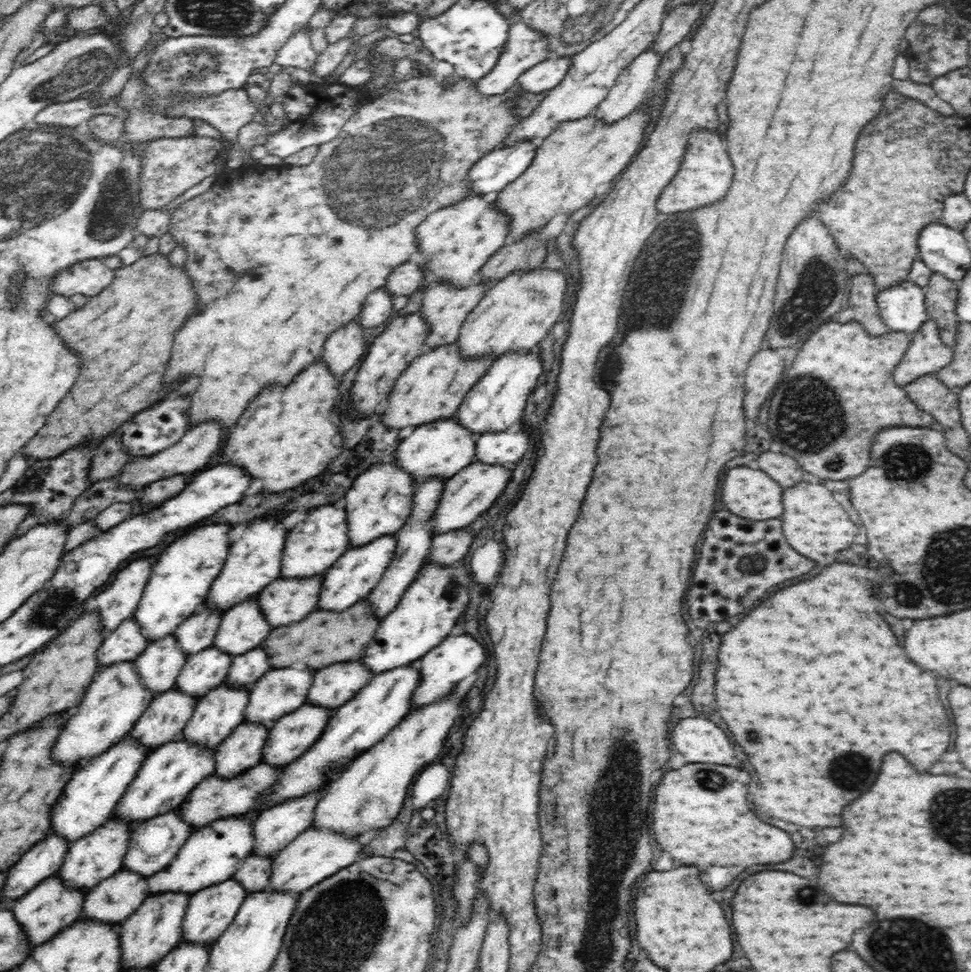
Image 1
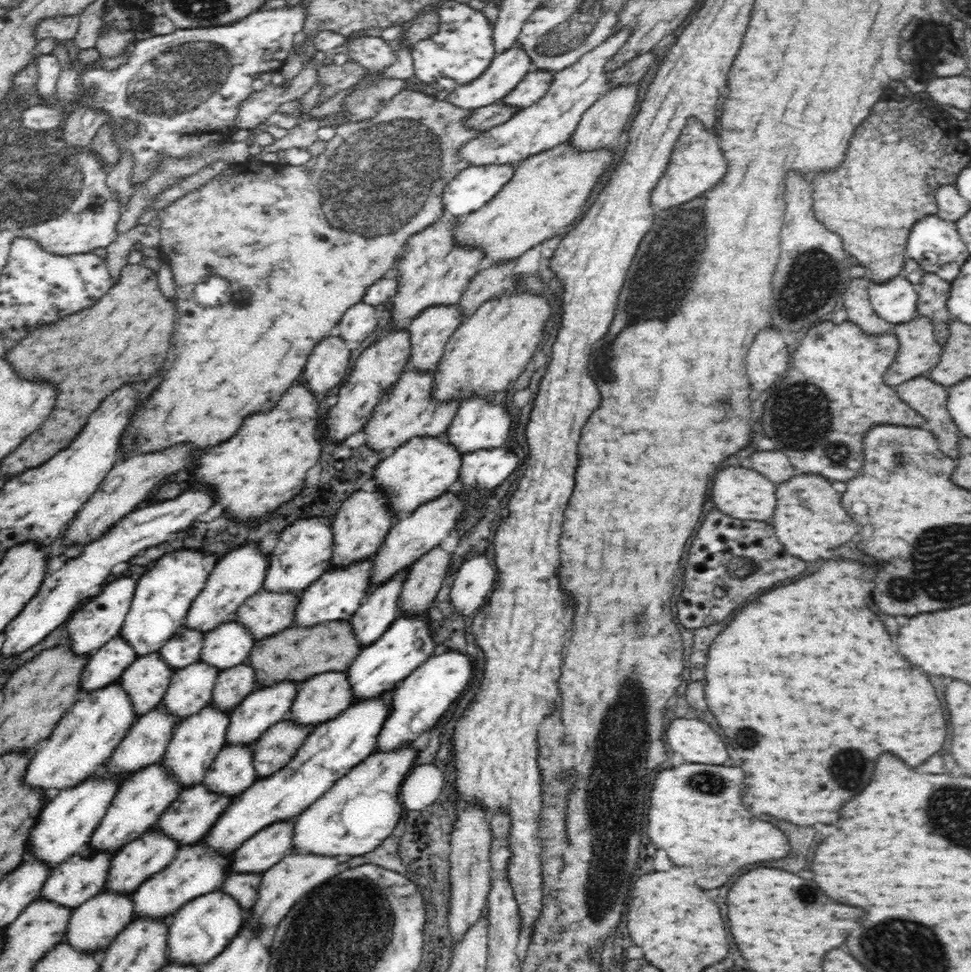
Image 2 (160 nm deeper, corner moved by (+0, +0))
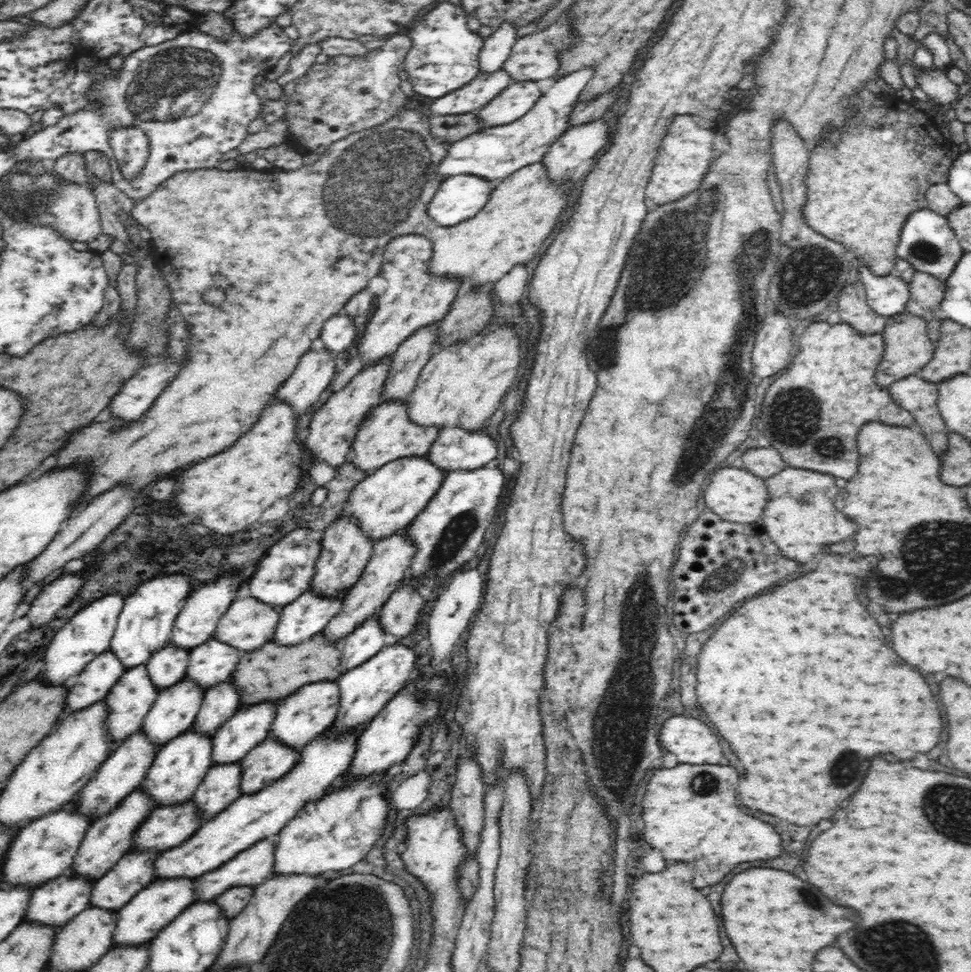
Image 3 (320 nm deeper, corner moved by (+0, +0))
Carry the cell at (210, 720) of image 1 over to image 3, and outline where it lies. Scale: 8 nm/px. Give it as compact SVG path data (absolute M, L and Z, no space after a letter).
M191 727L180 736L166 742L151 762L139 788L152 796L153 804L160 808L192 800L195 790L204 780L208 769L213 765L211 761L212 741L212 735L198 734Z

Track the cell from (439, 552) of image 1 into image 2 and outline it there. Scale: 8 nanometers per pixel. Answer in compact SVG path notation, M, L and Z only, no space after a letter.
M439 544L410 567L397 602L401 614L412 616L427 610L444 584L451 558Z

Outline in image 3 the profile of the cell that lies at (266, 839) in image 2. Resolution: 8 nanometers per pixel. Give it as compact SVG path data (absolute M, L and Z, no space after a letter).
M264 838L254 842L250 848L242 850L228 862L221 864L216 870L197 877L196 885L193 886L195 892L195 901L215 901L225 890L234 888L234 886L258 886L273 875L274 851L276 840L273 838Z

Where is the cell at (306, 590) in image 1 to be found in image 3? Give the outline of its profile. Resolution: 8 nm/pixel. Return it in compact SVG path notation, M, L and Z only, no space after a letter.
M243 594L222 615L212 637L242 653L252 652L273 640L281 608Z

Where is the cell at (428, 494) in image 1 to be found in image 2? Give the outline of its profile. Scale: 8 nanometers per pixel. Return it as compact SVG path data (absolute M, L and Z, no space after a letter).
M410 567L398 572L387 584L374 588L349 618L360 646L366 647L376 642L401 614L397 602L409 570Z

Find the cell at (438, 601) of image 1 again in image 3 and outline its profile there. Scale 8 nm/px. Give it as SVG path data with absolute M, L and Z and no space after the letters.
M397 641L392 646L378 651L378 654L362 665L354 666L352 670L340 675L336 680L340 689L337 717L324 733L340 734L344 730L354 728L363 730L412 678L412 670L416 667L418 659L418 655L411 648Z

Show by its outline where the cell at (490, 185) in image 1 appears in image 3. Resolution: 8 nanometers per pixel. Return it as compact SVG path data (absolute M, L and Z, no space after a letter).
M472 174L444 179L427 206L434 226L452 226L472 218L486 203L495 183Z

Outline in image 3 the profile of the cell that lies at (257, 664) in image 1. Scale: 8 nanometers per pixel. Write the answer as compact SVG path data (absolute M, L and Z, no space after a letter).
M233 680L212 686L205 691L200 710L193 722L193 730L198 734L215 735L218 728L232 718L240 706L239 693Z

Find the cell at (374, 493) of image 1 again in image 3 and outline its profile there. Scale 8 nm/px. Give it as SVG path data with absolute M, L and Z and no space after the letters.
M349 513L336 518L334 523L325 531L325 536L321 542L322 552L318 560L314 563L315 573L312 577L310 587L314 593L324 598L336 598L342 596L358 582L368 561L374 554L374 541L370 541L362 528L358 527L358 521Z

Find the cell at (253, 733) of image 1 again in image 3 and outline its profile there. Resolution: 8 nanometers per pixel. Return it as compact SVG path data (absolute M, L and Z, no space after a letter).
M232 762L232 764L213 764L195 790L192 800L199 817L205 822L220 814L240 795L241 766L238 762Z

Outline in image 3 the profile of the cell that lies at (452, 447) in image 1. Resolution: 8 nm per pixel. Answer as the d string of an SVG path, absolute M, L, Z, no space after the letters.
M427 455L408 456L386 463L363 478L350 493L345 513L351 514L362 533L377 541L389 538L404 530L425 509L428 501L437 493L447 473L433 465Z

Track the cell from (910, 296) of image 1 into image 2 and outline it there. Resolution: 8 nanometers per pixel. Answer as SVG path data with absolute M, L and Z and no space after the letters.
M895 276L883 283L875 283L871 277L867 281L869 302L878 317L892 325L901 325L919 316L918 295L909 280Z

